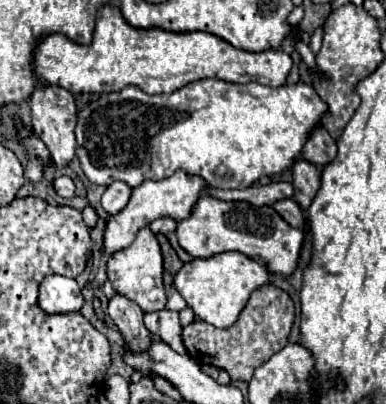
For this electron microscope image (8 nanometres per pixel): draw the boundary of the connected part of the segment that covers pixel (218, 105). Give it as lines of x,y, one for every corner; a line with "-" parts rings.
204,78
172,94
150,96
136,86
120,92
102,94
78,114
76,126
76,156
90,182
108,186
114,180
126,182
130,188
140,186
144,180
160,180
172,176
178,168
190,176
200,176
212,188
246,188
262,176
280,174
290,168
300,156
310,130
320,122
328,106
320,100
310,84
292,86
262,86
258,82
232,84
218,78

